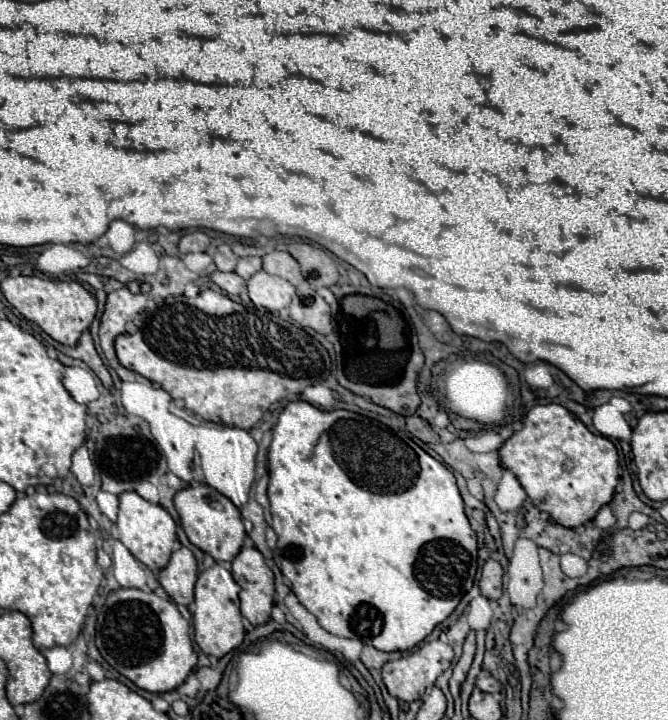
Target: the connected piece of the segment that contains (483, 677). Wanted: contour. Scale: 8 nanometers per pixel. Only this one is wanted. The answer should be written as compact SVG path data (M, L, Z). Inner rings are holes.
M480 672L480 676L478 676L478 688L484 690L484 692L498 692L502 686L500 686L500 682L498 682L494 676L490 676L488 672Z

